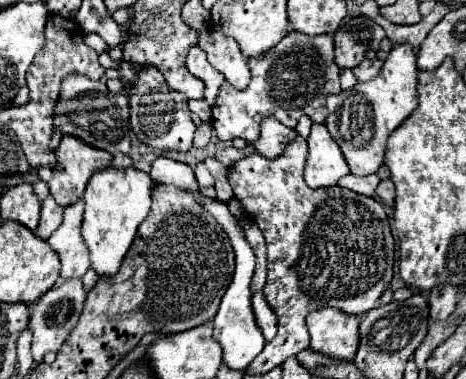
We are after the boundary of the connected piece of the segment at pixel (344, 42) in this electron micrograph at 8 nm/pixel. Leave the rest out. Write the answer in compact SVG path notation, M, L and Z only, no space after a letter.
M362 16L352 18L348 24L340 26L334 34L336 44L336 64L340 70L352 70L364 60L364 52L382 44L384 30L372 20L364 20Z

